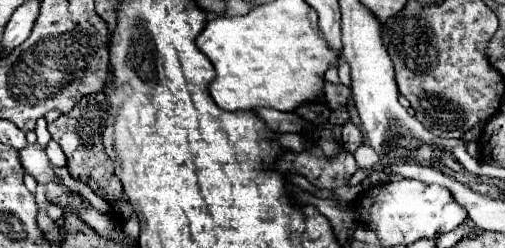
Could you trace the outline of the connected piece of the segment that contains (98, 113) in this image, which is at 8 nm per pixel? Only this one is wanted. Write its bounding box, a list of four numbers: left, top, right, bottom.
[48,91,122,203]

